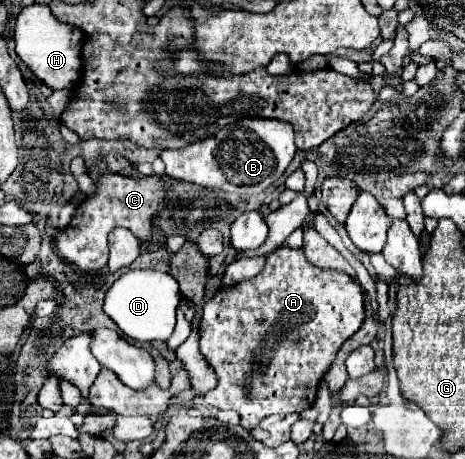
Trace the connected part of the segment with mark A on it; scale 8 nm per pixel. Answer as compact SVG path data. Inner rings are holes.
M280 247L266 255L264 269L236 287L220 289L204 303L200 319L200 351L206 363L216 371L216 389L204 395L204 401L216 409L234 409L246 427L258 425L270 413L300 413L312 407L316 391L330 369L342 343L350 339L366 317L360 285L346 273L320 269L312 265L302 249Z

